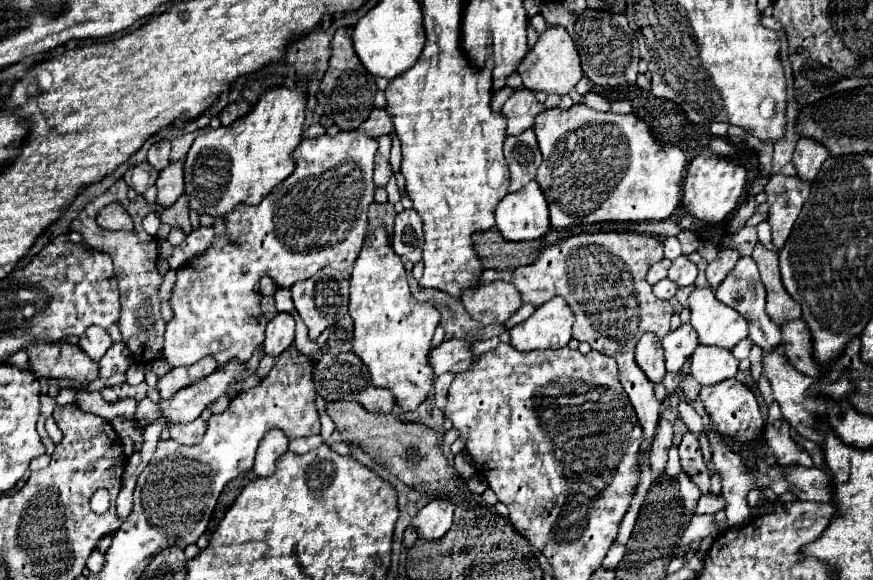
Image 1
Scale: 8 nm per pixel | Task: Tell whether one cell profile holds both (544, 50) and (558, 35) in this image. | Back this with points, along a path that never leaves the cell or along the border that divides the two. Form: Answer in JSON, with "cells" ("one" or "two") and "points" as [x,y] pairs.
{"cells":"one","points":[[549,42]]}

